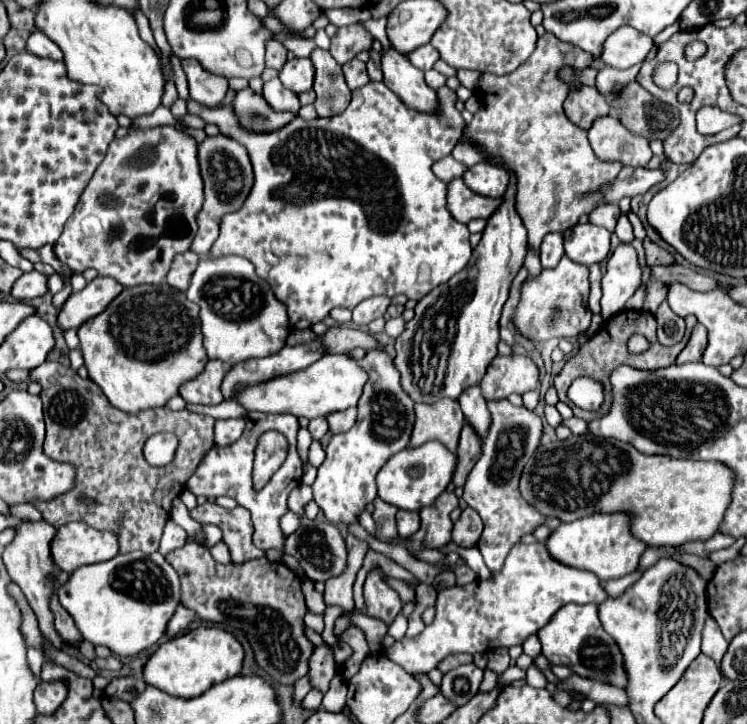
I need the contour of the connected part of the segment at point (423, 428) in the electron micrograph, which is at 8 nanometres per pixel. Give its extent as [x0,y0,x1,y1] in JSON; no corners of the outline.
[409,400,463,452]

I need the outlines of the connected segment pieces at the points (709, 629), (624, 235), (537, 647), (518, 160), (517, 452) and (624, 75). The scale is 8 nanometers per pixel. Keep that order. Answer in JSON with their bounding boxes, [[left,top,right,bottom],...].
[[701,616,729,668],[615,216,633,244],[523,634,541,658],[453,32,621,248],[463,398,547,572],[597,66,639,96]]

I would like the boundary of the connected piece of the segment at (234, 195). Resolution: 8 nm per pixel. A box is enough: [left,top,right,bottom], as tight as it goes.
[191,132,253,256]

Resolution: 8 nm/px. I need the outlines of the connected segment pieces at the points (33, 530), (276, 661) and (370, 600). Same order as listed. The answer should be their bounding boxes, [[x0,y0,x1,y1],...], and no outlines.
[[1,520,63,650],[165,542,313,684],[365,570,401,626]]

